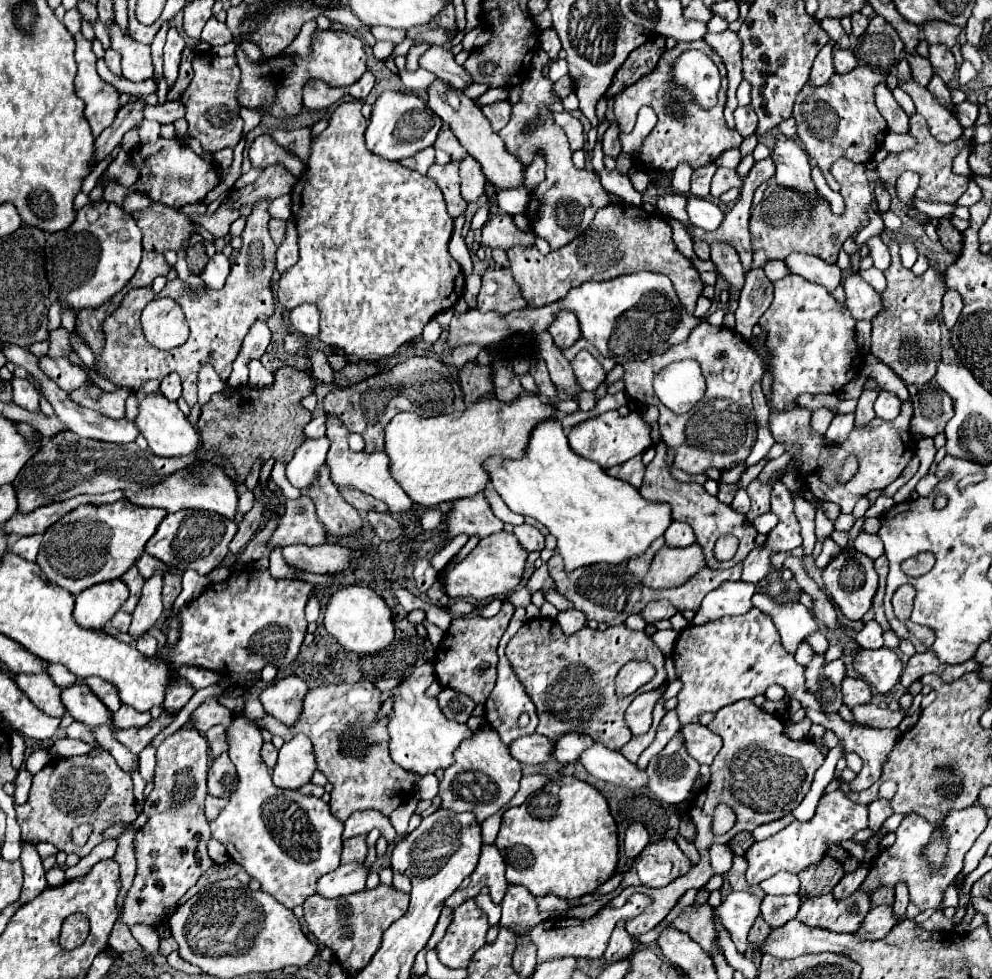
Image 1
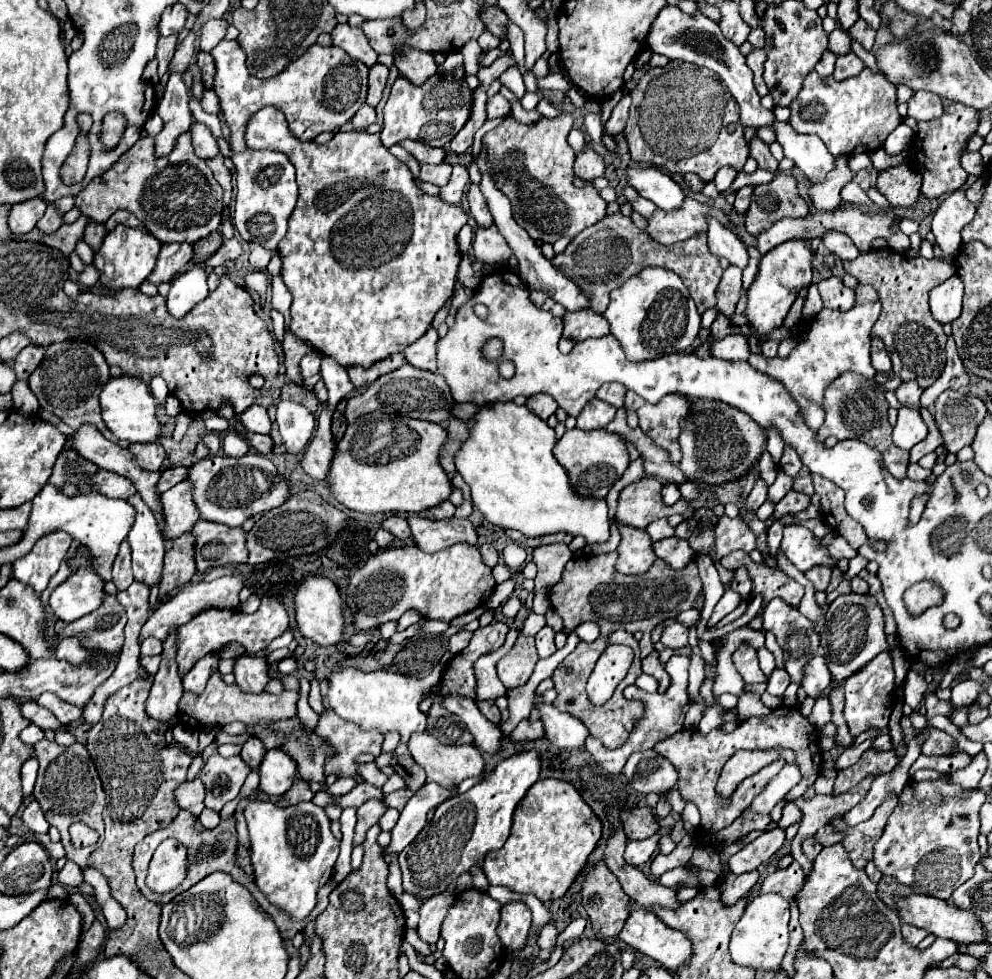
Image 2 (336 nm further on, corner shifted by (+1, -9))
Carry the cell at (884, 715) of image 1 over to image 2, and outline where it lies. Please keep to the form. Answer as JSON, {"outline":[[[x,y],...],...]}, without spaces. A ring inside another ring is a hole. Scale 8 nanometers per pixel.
{"outline":[[[923,728],[917,732],[917,736],[919,734],[927,734],[927,738],[923,740],[923,746],[921,746],[921,754],[925,754],[925,756],[943,756],[943,754],[957,752],[953,738],[949,734],[945,734],[943,730]]]}

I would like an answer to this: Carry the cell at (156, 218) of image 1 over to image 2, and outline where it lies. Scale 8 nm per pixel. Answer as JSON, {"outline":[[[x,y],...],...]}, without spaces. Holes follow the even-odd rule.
{"outline":[[[117,210],[107,222],[105,222],[105,228],[107,230],[113,230],[117,224],[123,224],[123,226],[131,226],[131,228],[145,228],[143,222],[139,222],[131,212],[127,210]]]}

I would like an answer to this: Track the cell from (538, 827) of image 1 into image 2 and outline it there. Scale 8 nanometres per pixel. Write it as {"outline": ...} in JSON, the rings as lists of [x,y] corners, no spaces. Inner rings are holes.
{"outline":[[[555,778],[539,780],[515,808],[511,836],[505,846],[487,854],[483,872],[493,886],[505,886],[517,894],[533,894],[541,902],[557,900],[585,868],[601,840],[601,830],[601,820],[569,782]]]}

